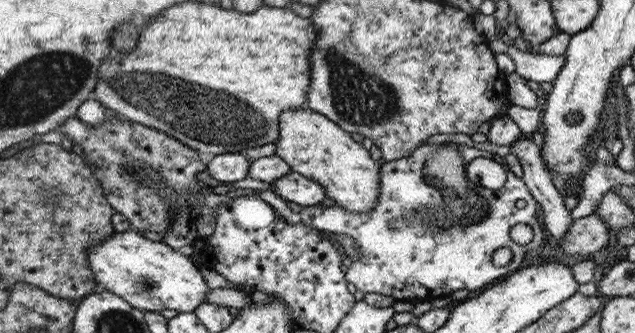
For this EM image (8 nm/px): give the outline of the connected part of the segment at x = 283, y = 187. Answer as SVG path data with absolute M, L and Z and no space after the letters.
M296 172L284 175L271 185L276 189L276 195L282 200L294 202L303 207L316 206L327 198L324 187Z

